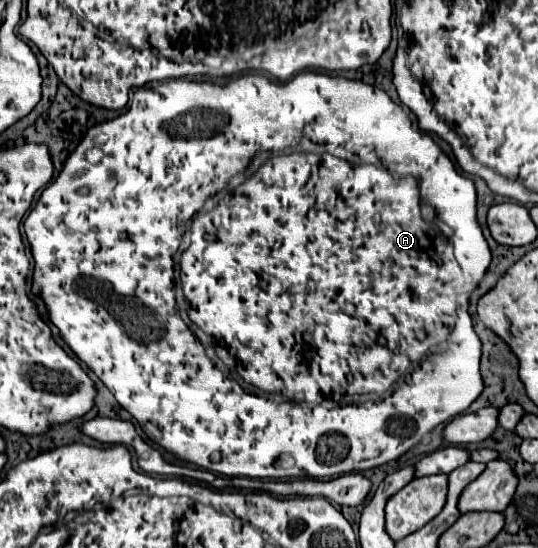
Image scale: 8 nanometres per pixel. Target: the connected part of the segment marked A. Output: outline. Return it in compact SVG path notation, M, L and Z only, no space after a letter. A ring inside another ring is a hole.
M301 72L301 74L297 74L297 76L295 76L295 78L291 78L291 80L287 80L287 82L275 82L275 80L269 80L269 78L267 78L267 76L259 76L259 74L243 74L243 76L237 76L237 78L233 78L233 80L229 80L229 82L225 82L225 84L217 84L217 82L209 82L209 80L169 80L169 82L161 82L161 84L155 84L155 86L145 86L145 88L137 88L137 90L135 90L135 94L133 94L133 100L131 100L131 106L129 106L129 108L127 108L127 112L123 112L123 114L121 114L121 116L117 116L117 118L113 118L113 120L105 120L105 122L101 122L101 124L97 124L97 126L93 126L93 128L89 128L89 130L87 130L87 134L85 134L85 136L83 136L83 138L81 138L81 142L79 142L79 144L77 144L77 148L75 148L75 150L73 150L73 152L71 152L71 154L69 154L69 156L67 156L67 160L65 160L65 166L63 166L63 170L61 170L61 172L59 172L59 176L57 176L57 178L55 178L55 180L53 180L53 182L51 182L51 184L49 184L49 188L45 188L45 190L43 190L43 192L41 192L41 198L39 198L39 202L37 202L37 204L35 204L35 208L33 208L33 210L31 210L31 212L29 212L29 216L27 216L27 220L25 220L25 224L23 224L23 226L25 226L25 234L27 234L27 240L29 240L29 246L31 246L31 254L33 254L33 258L35 258L35 270L33 270L33 286L31 286L31 292L33 292L33 294L35 294L35 296L39 296L39 298L41 298L41 300L43 300L43 304L45 304L45 308L47 308L47 312L49 312L49 320L51 320L51 322L53 322L53 324L55 324L55 326L57 326L57 330L59 330L59 334L61 334L61 338L63 338L63 340L65 340L65 342L67 342L67 344L69 344L69 348L71 348L71 350L73 350L73 352L75 352L75 356L77 356L77 358L79 358L79 360L81 360L81 362L85 362L85 364L87 364L87 368L89 368L89 370L93 370L93 372L95 372L95 376L97 376L97 378L99 378L99 380L101 380L101 382L103 382L103 384L105 384L105 386L107 386L107 388L109 388L109 390L111 390L111 394L113 394L113 396L115 396L115 400L117 400L117 402L119 402L119 404L121 404L121 406L123 406L123 408L125 408L125 410L127 410L127 412L129 412L129 414L131 414L131 416L133 416L133 418L135 418L135 420L137 420L137 422L139 422L139 426L141 426L141 428L143 428L143 432L145 432L145 434L147 434L147 436L149 436L149 438L151 438L151 440L153 440L153 442L155 442L155 444L159 444L159 446L161 446L161 448L165 448L165 450L167 450L167 452L171 452L171 454L173 454L173 456L177 456L177 458L181 458L181 460L185 460L185 462L189 462L189 464L195 464L195 466L197 466L197 468L203 468L203 470L209 470L209 472L219 472L219 474L223 474L223 476L229 476L229 478L233 478L233 476L247 476L247 478L275 478L275 480L289 480L289 478L335 478L335 476L341 476L341 474L349 474L349 472L363 472L363 470L371 470L371 468L377 468L377 466L381 466L381 464L387 464L387 462L391 462L391 460L397 460L397 458L401 458L401 456L403 456L403 454L405 454L405 452L407 452L407 450L411 450L411 448L413 448L413 446L417 446L417 444L419 444L419 442L421 442L421 438L423 438L423 436L425 436L425 434L429 434L429 432L431 432L431 430L433 430L433 428L435 428L435 426L439 426L439 424L443 424L443 422L449 422L449 420L453 420L453 418L455 418L455 416L459 416L459 414L461 414L461 412L465 412L465 410L467 410L467 408L469 408L469 406L471 406L471 404L473 404L473 402L475 402L475 400L477 400L477 398L479 398L479 396L481 396L481 390L483 390L483 388L485 388L485 384L483 384L483 378L481 378L481 362L479 362L479 360L481 360L481 340L479 340L479 336L477 336L477 332L475 332L475 328L473 328L473 320L471 320L471 316L469 316L469 313L468 313L468 308L469 308L469 299L470 299L470 295L471 295L471 294L472 294L472 292L473 292L473 291L474 291L474 290L475 290L475 289L476 289L476 288L477 288L477 285L478 285L478 283L479 283L479 282L480 282L480 280L481 280L481 279L482 279L482 278L483 278L483 277L484 277L484 276L485 276L485 272L487 272L487 268L489 268L489 264L491 264L491 252L489 252L489 246L487 246L487 240L485 240L485 238L483 238L483 232L481 232L481 226L479 226L479 224L477 224L477 190L475 190L475 184L473 184L473 180L471 180L471 178L465 178L465 176L461 176L461 174L459 174L459 172L457 172L457 170L455 170L455 166L453 166L453 162L451 162L451 158L449 158L449 156L447 156L447 154L445 154L445 152L443 152L443 148L441 148L441 146L439 146L439 144L437 144L437 142L435 142L435 140L433 140L433 136L431 136L431 134L429 134L429 132L421 132L421 130L419 130L419 126L415 126L415 124L413 124L413 120L411 120L411 116L409 116L409 114L407 114L407 112L405 112L405 110L403 110L403 106L399 106L399 104L395 104L395 102L393 102L393 100L391 100L391 98L389 98L389 96L387 96L387 92L385 92L385 90L381 90L381 88L375 88L375 86L369 86L369 84L365 84L365 82L361 82L361 80L349 80L349 78L337 78L337 76L329 76L329 74L323 74L323 72ZM301 136L307 136L307 138L309 138L309 140L307 140L307 139L302 139L302 141L301 141L301 142L300 142L300 144L299 144L299 146L298 146L298 147L299 147L299 149L301 149L301 150L302 150L302 151L306 151L306 152L301 152L301 150L293 150L293 152L287 152L287 154L275 154L275 156L271 156L271 158L269 158L269 160L267 160L267 161L266 161L266 162L265 162L265 163L264 163L264 164L263 164L263 165L262 165L262 166L261 166L261 168L260 168L260 170L258 170L258 171L257 171L257 172L256 172L256 173L255 173L255 174L253 174L253 176L251 176L251 178L247 178L247 180L245 180L245 182L243 182L243 184L239 184L239 186L235 186L235 188L233 188L233 190L229 190L229 189L230 189L230 188L228 188L228 186L227 186L227 184L228 184L228 181L229 181L229 176L233 176L233 174L235 174L235 172L239 172L239 170L243 170L243 168L245 168L245 166L247 166L247 164L249 164L249 160L251 160L251 156L253 156L253 154L257 154L257 152L263 152L263 150L269 150L269 152L279 152L279 150L283 150L283 148L285 148L285 146L291 146L291 144L297 144L297 142L299 142L299 140L301 140ZM91 146L99 146L99 148L101 148L101 150L103 150L103 160L101 160L101 162L99 162L99 164L89 164L89 162L87 162L87 160L85 160L85 152L87 152L87 148L91 148ZM223 189L224 189L224 190L227 190L227 191L228 191L228 190L229 190L229 192L223 192L223 200L219 200L219 204L217 204L217 206L215 206L215 208L211 208L211 210L209 210L209 212L205 212L205 210L199 210L199 208L201 208L201 206L203 206L203 202L205 202L205 198L209 198L209 197L213 197L213 196L214 196L214 195L219 195L219 194L221 194L221 193L222 193L222 190L223 190ZM421 196L423 196L423 202L425 202L425 206L429 206L429 208L433 208L433 210L435 210L435 218L433 218L433 222L435 222L435 224L437 224L437 226L439 226L439 228L441 228L441 230L443 230L443 234L447 234L447 236L449 236L449 238L455 238L455 242L453 242L453 248L454 248L454 255L445 255L445 258L444 258L444 259L442 259L442 258L441 258L441 256L439 256L439 255L438 255L438 254L437 254L437 250L441 250L441 244L447 244L447 246L451 246L451 242L449 242L449 240L447 240L447 238L445 238L445 236L443 236L443 234L441 234L441 232L439 232L439 230L437 230L437 228L435 228L435 226L433 226L433 224L431 224L431 222L427 222L427 220L425 220L425 218L423 218L423 212L421 212L421 210L423 210L423 206L421 206ZM189 218L193 218L193 222L191 222L191 226L189 226L189 228L187 228L187 234L189 234L189 238L191 238L191 241L190 241L190 240L184 240L184 242L182 242L182 243L181 243L181 244L180 244L180 247L179 247L179 242L181 242L181 240L183 240L183 234L185 234L185 228L183 228L183 224L185 224L185 220L189 220ZM173 254L175 254L175 255L174 255L174 258L175 258L175 260L176 260L176 261L177 261L177 263L179 263L179 270L180 270L180 274L179 274L179 282L180 282L180 286L181 286L181 288L182 288L182 291L183 291L183 295L184 295L184 297L185 297L185 298L186 298L186 300L187 300L187 301L188 301L188 302L189 302L189 308L187 308L187 316L189 316L189 318L191 318L191 322L193 322L193 324L197 324L197 326L199 326L199 328L201 328L201 330L203 330L203 332L205 332L205 334L207 334L207 336L209 336L209 338L213 338L213 342L215 342L215 346L217 346L217 350L215 350L215 352L217 352L217 356L219 356L219 358L221 358L221 360L223 360L223 362L225 362L225 366L227 366L227 368L231 368L231 370L235 370L235 372L237 372L237 374L239 374L239 376L241 376L241 378L243 378L243 380L245 380L245 382L247 382L247 384L249 384L249 386L255 386L255 388L257 388L257 390L261 390L261 392L271 392L271 393L273 393L273 394L281 394L281 396L285 396L285 398L287 398L287 400L289 400L289 402L273 402L273 400L271 400L271 398L265 398L265 396L257 396L257 394L249 394L249 392L247 392L247 390L243 390L243 388L241 388L241 386L239 386L239 384L237 384L237 382L235 382L235 380L233 380L233 378L231 378L231 376L227 376L227 374L225 374L225 372L221 372L221 370L217 370L217 366L215 366L215 364L213 364L213 360L209 360L209 358L207 358L207 356L205 356L205 352L203 352L203 346L201 346L201 344L199 344L199 342L197 342L197 340L195 340L195 338L193 338L193 334L191 334L191 332L189 332L189 330L187 330L187 328L185 328L185 324L183 324L183 320L181 320L181 318L179 318L179 314L177 314L177 306L175 306L175 294L173 294L173 288L171 288L171 284L173 284L173 270L175 270L175 260L173 260ZM445 338L449 338L449 340L447 340L447 350L439 350L439 352L435 352L435 350L437 350L437 346L441 346L441 342L445 342ZM387 392L389 392L389 396L387 396L387 398L385 398L385 400L379 400L379 402L371 402L371 400L369 400L369 402L361 402L361 404L341 404L341 406L339 406L339 408L333 408L333 406L337 406L337 404L339 404L339 400L341 400L341 398L343 398L343 396L355 396L355 394L379 394L379 396L381 396L381 394L387 394ZM287 454L289 454L289 456L293 456L293 458L295 458L295 466L293 466L293 468L275 468L275 466L273 466L273 460L275 460L275 458L277 458L277 456L287 456Z

